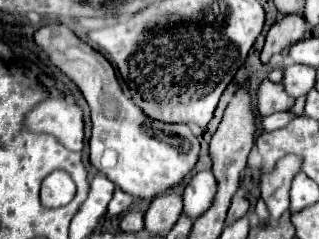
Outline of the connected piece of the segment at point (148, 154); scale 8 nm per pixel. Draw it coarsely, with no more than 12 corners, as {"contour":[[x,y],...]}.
{"contour":[[34,34],[92,112],[90,162],[136,198],[196,166],[184,124],[148,120],[74,34]]}

